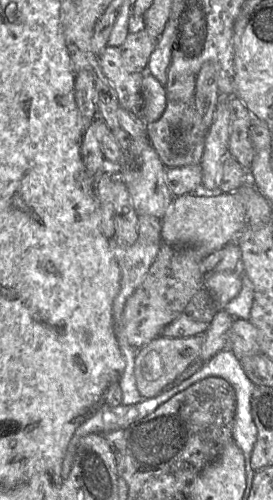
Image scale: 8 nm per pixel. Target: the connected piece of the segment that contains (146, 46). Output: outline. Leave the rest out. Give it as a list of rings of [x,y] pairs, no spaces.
[[[146,28],[129,32],[123,44],[118,47],[125,70],[130,73],[144,73],[149,57],[156,47],[157,39]]]

